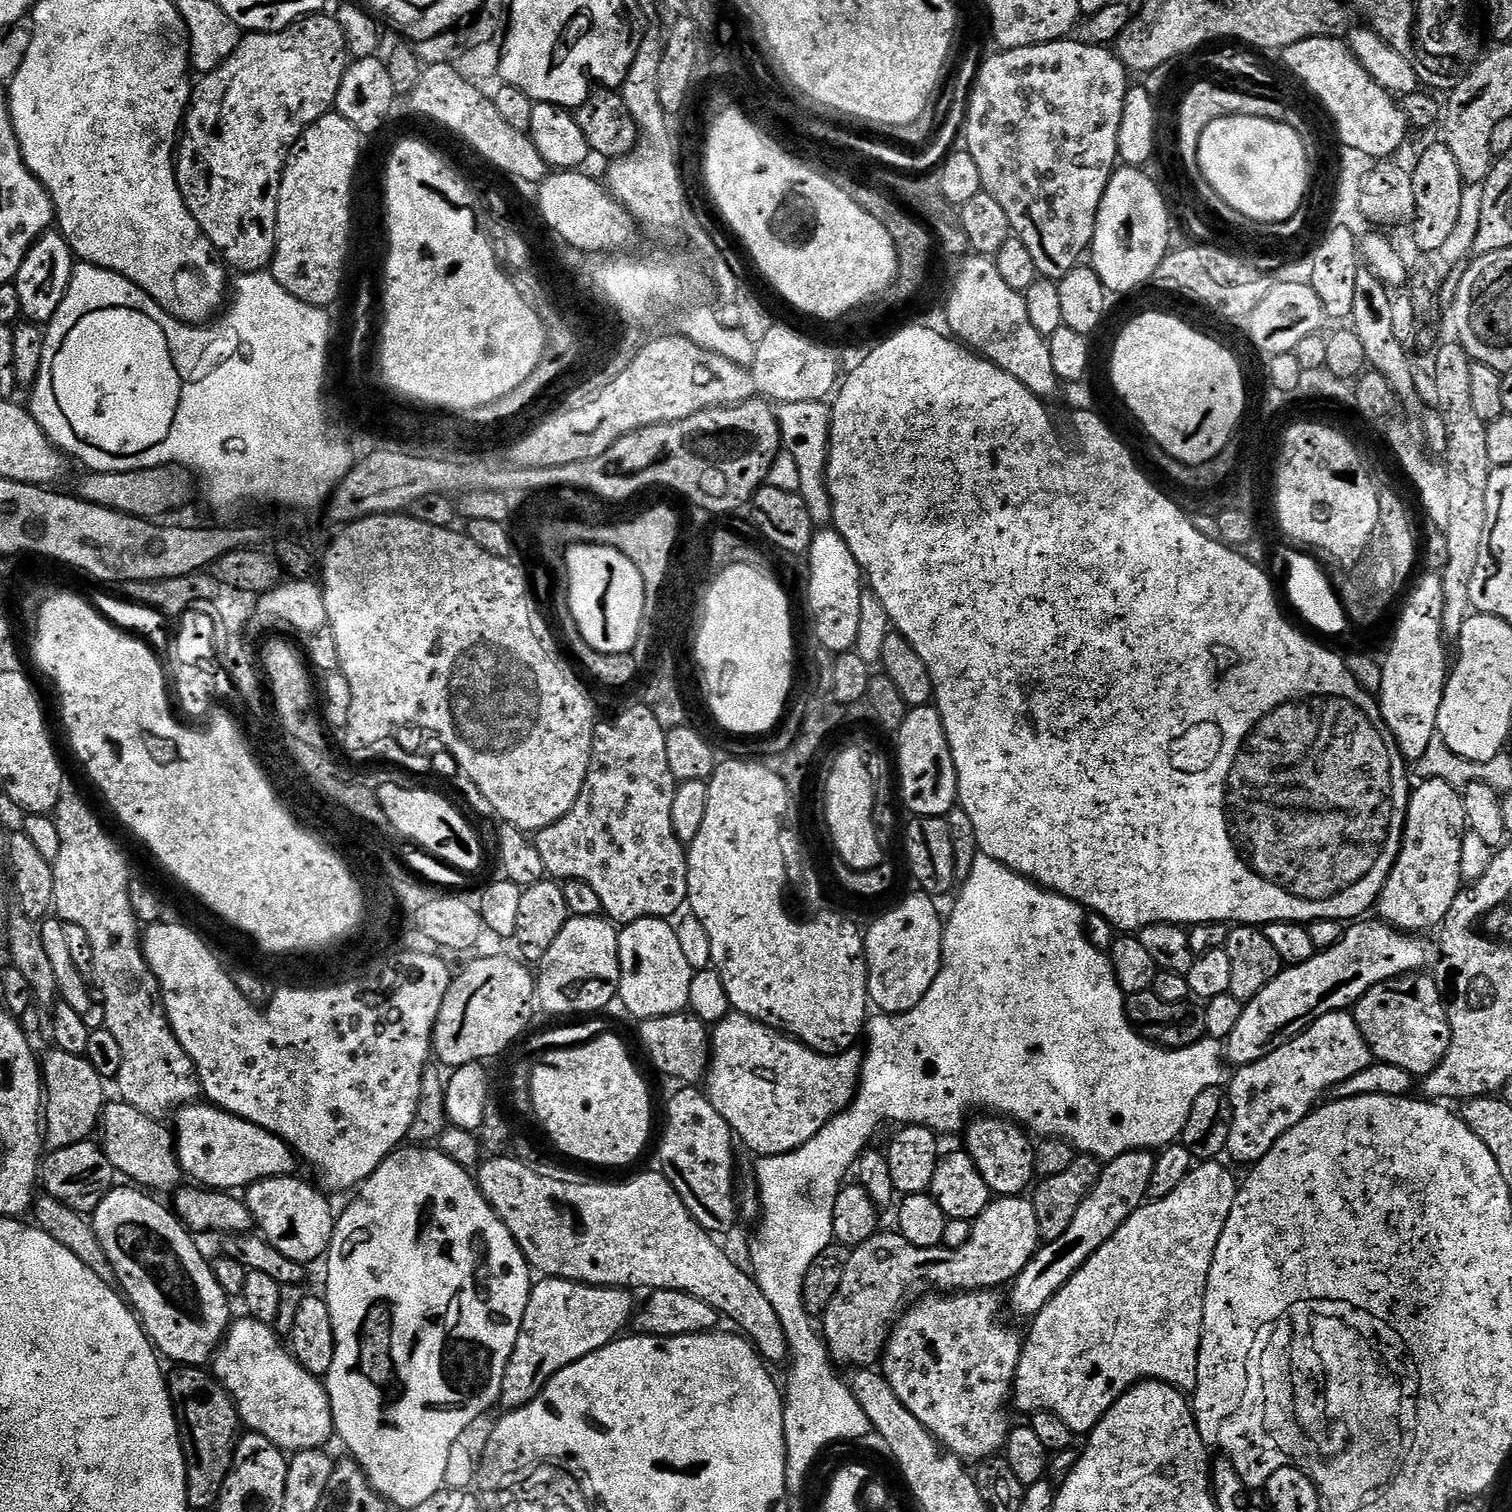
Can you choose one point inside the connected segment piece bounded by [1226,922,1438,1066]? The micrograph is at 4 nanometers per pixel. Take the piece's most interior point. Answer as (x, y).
(1337, 978)

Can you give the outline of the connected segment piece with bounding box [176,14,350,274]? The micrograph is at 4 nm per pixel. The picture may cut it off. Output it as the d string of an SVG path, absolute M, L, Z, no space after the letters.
M332 14L328 15L306 16L303 20L297 20L295 24L282 32L254 32L245 35L241 39L240 49L228 59L228 62L219 71L207 73L201 79L204 80L201 84L199 81L194 92L194 99L186 113L186 135L178 148L176 180L180 184L182 198L190 210L190 214L194 214L194 218L202 226L202 230L210 238L212 245L216 247L217 253L233 269L236 267L237 273L262 272L271 265L276 253L276 215L278 214L280 183L284 177L284 165L288 163L290 153L297 147L298 141L303 137L306 129L318 118L322 118L333 111L336 95L342 86L344 72L348 69L350 55L347 38L344 37L343 28L339 25L337 17Z

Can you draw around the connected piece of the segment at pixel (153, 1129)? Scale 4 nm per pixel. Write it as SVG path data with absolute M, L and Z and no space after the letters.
M123 1102L109 1103L105 1107L102 1117L102 1147L121 1177L129 1176L133 1185L148 1190L175 1189L181 1183L182 1165L176 1154L176 1142L173 1133L169 1129L167 1132L164 1126L161 1121L150 1118L142 1114L142 1110L134 1110L134 1106Z

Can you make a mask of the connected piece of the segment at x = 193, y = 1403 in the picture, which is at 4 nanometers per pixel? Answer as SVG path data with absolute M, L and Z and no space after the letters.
M176 1366L167 1377L168 1392L176 1408L176 1421L180 1423L180 1441L184 1444L184 1460L188 1463L188 1507L215 1509L224 1492L224 1484L232 1473L236 1445L242 1435L242 1423L232 1395L224 1389L211 1371L200 1366Z

